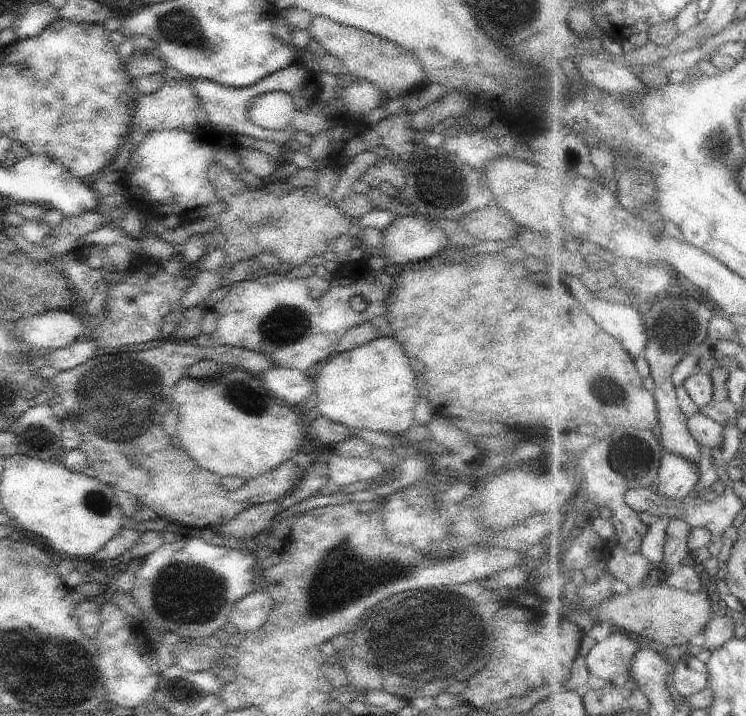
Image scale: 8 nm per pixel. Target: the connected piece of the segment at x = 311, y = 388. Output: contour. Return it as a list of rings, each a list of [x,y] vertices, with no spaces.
[[[272,367],[262,376],[266,388],[284,405],[298,406],[312,397],[315,391],[314,375],[307,375],[297,368]]]

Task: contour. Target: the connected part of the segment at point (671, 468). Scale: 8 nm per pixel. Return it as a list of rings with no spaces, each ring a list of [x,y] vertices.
[[[665,451],[656,490],[670,500],[686,499],[696,492],[701,476],[702,472],[694,461]]]

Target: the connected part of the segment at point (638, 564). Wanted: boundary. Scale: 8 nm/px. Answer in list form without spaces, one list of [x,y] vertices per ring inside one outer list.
[[[620,544],[614,546],[607,565],[609,571],[629,587],[646,584],[648,576],[652,574],[652,561],[642,551],[633,553]]]

